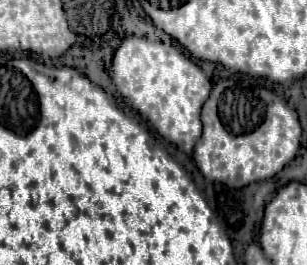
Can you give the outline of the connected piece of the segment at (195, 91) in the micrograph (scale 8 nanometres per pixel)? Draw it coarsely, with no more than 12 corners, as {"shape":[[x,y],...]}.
{"shape":[[127,36],[111,78],[185,154],[211,80],[173,44]]}

